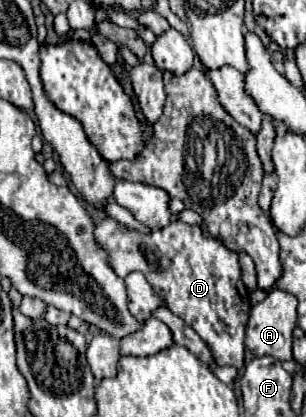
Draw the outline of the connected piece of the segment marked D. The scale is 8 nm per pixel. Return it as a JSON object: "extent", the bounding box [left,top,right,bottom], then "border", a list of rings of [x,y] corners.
{"extent":[96,216,250,370],"border":[[[106,216],[102,224],[96,226],[96,240],[108,250],[110,264],[120,278],[126,278],[130,272],[142,272],[146,280],[156,288],[156,296],[164,300],[164,304],[172,310],[172,314],[180,316],[184,324],[196,330],[196,334],[208,346],[212,358],[218,366],[232,366],[236,370],[244,368],[244,336],[246,336],[246,322],[250,314],[250,292],[246,290],[240,278],[240,264],[238,254],[224,248],[216,238],[210,238],[202,232],[200,226],[188,226],[180,220],[172,220],[166,228],[142,234],[132,230],[114,218]]]}

